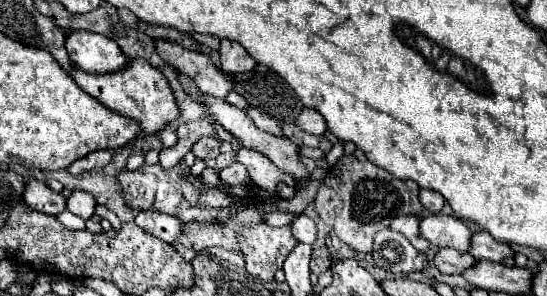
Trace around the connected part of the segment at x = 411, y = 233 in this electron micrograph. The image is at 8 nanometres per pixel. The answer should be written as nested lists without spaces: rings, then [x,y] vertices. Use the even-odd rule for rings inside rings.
[[[402,215],[398,219],[392,221],[390,225],[394,231],[400,231],[410,243],[414,243],[414,247],[418,247],[420,253],[428,251],[430,249],[430,241],[426,241],[422,235],[420,235],[420,219],[414,217],[414,215]]]

